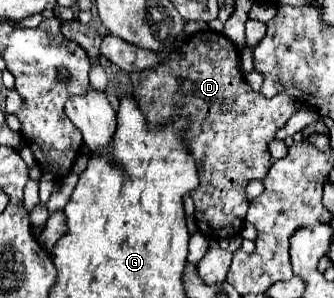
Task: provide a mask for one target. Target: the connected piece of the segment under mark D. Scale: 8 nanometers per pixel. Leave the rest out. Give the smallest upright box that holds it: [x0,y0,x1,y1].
[130,29,302,241]

